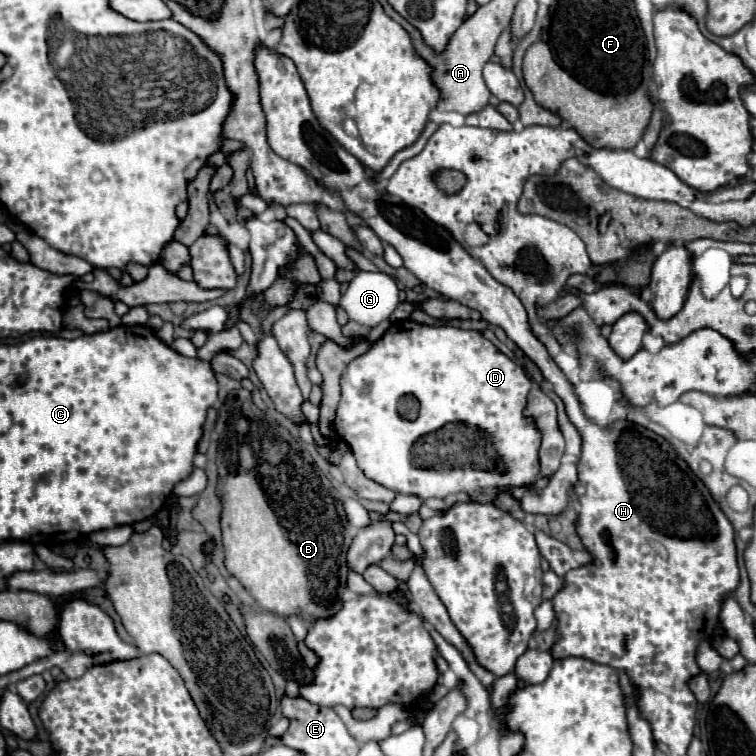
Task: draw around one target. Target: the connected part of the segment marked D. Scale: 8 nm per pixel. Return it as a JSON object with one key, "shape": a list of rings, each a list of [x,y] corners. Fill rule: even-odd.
{"shape":[[[412,319],[396,321],[364,355],[348,363],[340,387],[342,395],[334,419],[336,439],[350,445],[356,463],[366,477],[396,493],[408,493],[420,499],[444,499],[458,493],[470,495],[478,487],[520,487],[538,479],[540,435],[532,419],[522,415],[530,391],[530,379],[522,367],[500,353],[478,331],[466,331],[452,325],[430,327]],[[406,395],[420,403],[414,421],[398,415],[398,405],[402,405],[402,397]]]}

